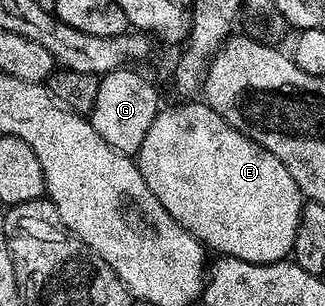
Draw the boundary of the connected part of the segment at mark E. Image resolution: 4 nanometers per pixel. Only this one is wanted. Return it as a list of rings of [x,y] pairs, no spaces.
[[[224,120],[215,126],[215,130],[205,138],[205,140],[153,140],[153,192],[163,201],[167,214],[175,218],[187,231],[193,233],[195,239],[201,241],[206,249],[217,251],[221,256],[234,256],[243,262],[255,262],[256,264],[275,264],[278,260],[286,259],[292,253],[295,242],[295,230],[299,226],[299,214],[303,197],[295,178],[287,170],[287,166],[275,154],[271,154],[267,149],[260,148],[253,143],[251,138],[242,136],[230,128],[228,122]]]

